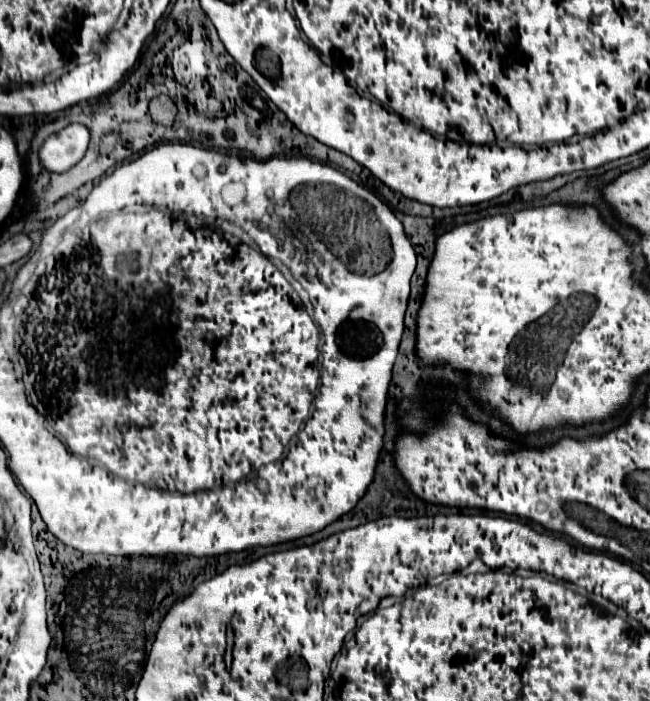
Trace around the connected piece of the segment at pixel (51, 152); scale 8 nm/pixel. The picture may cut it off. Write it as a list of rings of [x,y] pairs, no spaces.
[[[69,125],[51,135],[39,149],[41,167],[49,173],[65,173],[81,161],[89,145],[89,131],[83,125]]]

